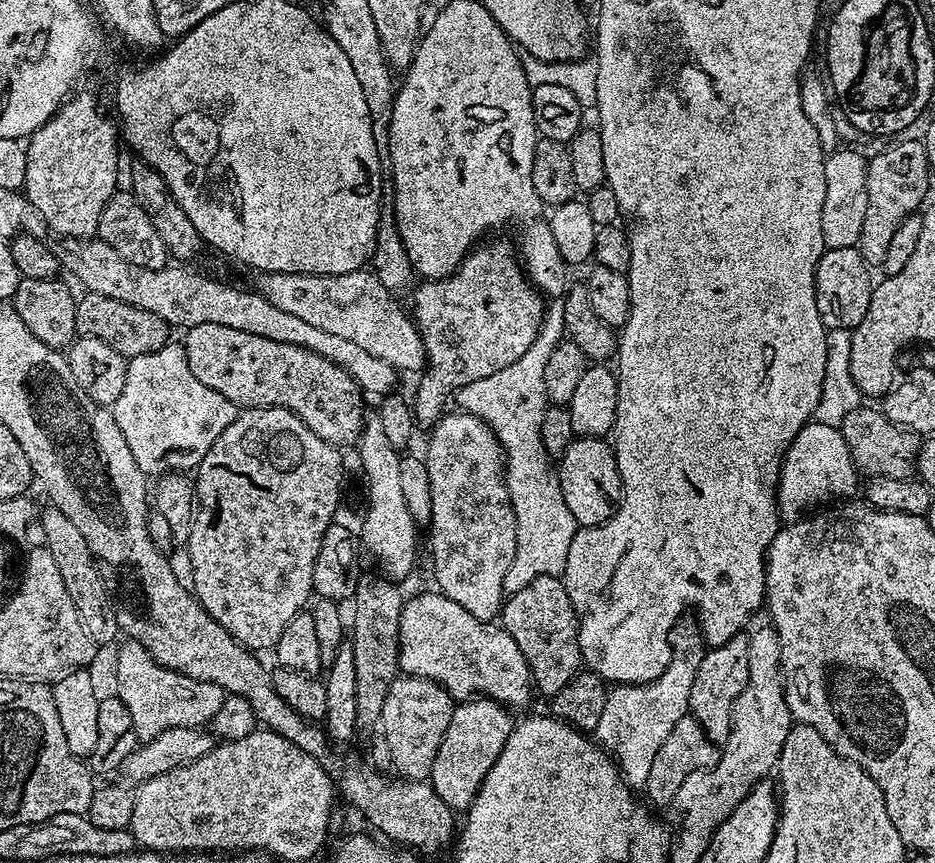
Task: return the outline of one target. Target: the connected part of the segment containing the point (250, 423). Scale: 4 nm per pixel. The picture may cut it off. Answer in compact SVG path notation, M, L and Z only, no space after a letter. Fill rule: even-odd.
M271 406L245 408L236 415L234 422L230 422L230 426L226 426L226 430L222 430L218 442L214 442L214 446L206 450L194 469L194 515L186 541L188 560L192 563L190 588L200 605L208 611L210 618L218 621L236 639L236 643L249 650L275 649L278 638L282 638L282 630L286 630L286 626L296 615L305 611L306 605L313 599L314 562L324 541L325 530L337 519L336 507L340 504L340 483L344 480L344 460L340 457L340 452L337 445L318 438L318 434L314 434L314 430L307 428L302 418L298 418L290 410Z

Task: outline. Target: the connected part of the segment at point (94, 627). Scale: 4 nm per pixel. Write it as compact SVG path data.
M55 506L39 513L38 519L46 530L46 542L44 547L58 562L58 574L62 574L62 582L66 582L66 594L70 594L70 602L74 602L74 610L78 610L78 618L82 626L88 631L88 637L93 645L108 644L115 636L118 636L116 627L116 615L112 609L112 597L108 595L104 579L100 573L100 565L92 557L90 546L86 546L86 538L82 538L78 526L62 514Z

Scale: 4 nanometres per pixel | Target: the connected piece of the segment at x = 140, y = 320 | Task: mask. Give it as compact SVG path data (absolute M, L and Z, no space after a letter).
M85 291L83 295L76 301L76 330L79 335L102 338L106 346L114 346L114 350L126 358L150 354L169 343L170 326L158 318L158 314L150 314L150 310L142 310L126 302L118 302L118 298L106 298L106 294Z

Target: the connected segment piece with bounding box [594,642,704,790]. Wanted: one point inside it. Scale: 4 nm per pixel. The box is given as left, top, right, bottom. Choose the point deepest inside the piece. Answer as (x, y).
(637, 718)

